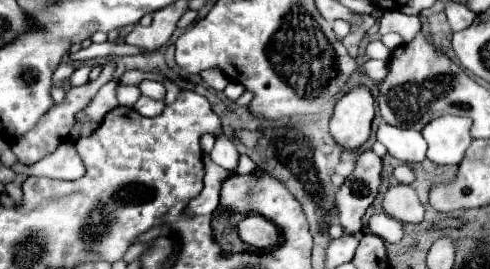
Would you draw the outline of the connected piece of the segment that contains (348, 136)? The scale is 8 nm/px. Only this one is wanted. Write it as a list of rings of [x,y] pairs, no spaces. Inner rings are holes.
[[[356,87],[336,103],[330,119],[330,135],[342,149],[354,151],[368,141],[372,119],[374,99],[368,89]]]

